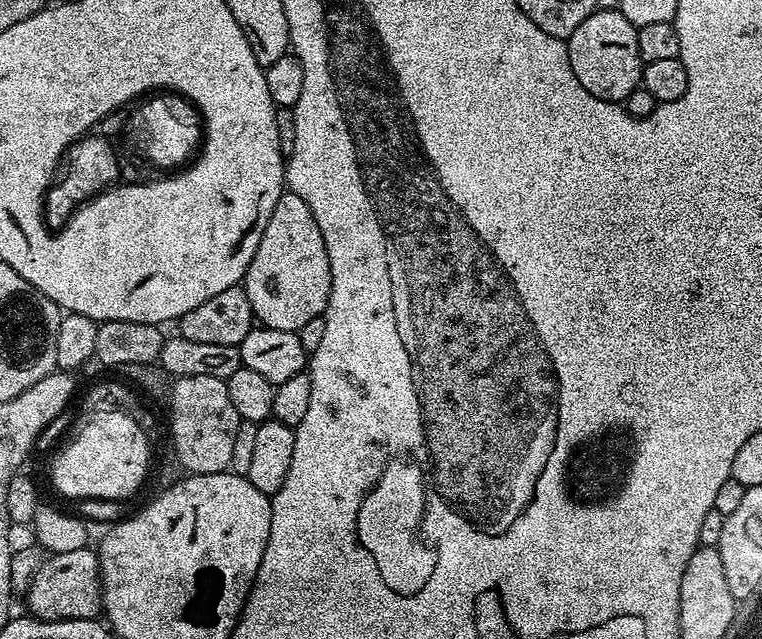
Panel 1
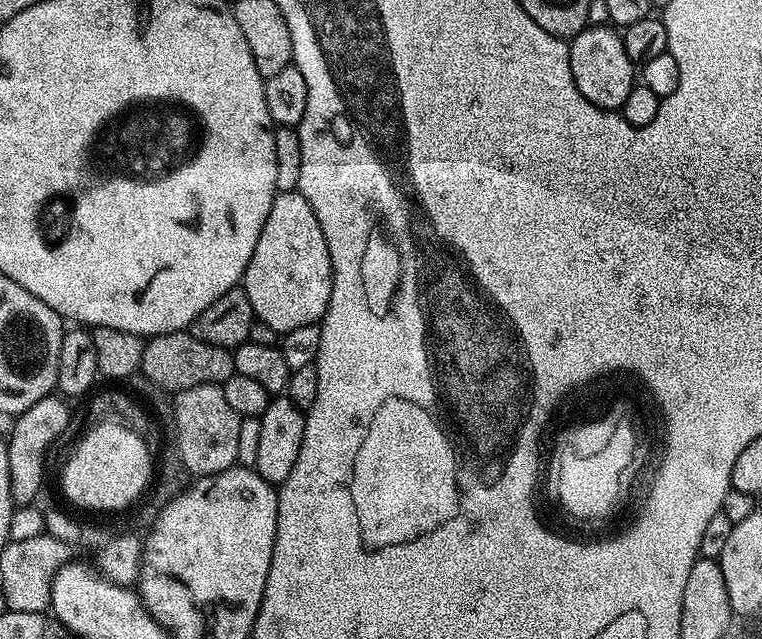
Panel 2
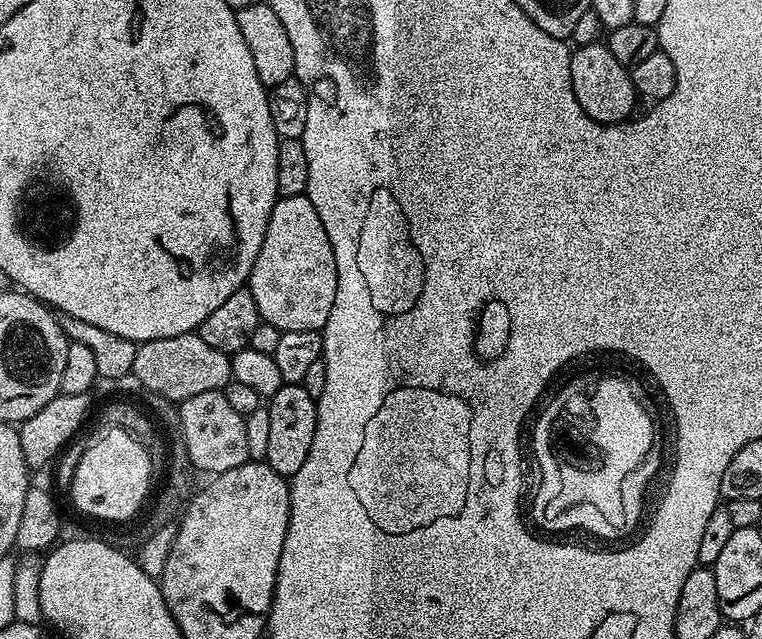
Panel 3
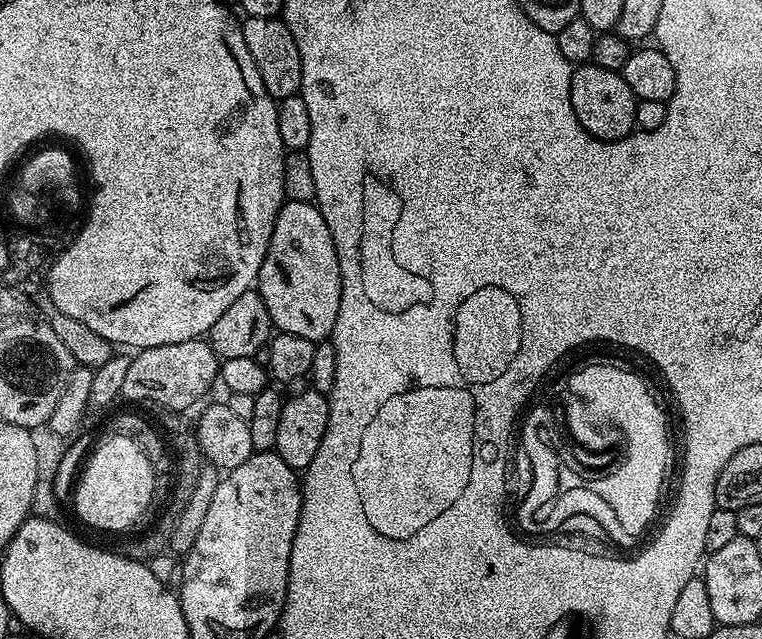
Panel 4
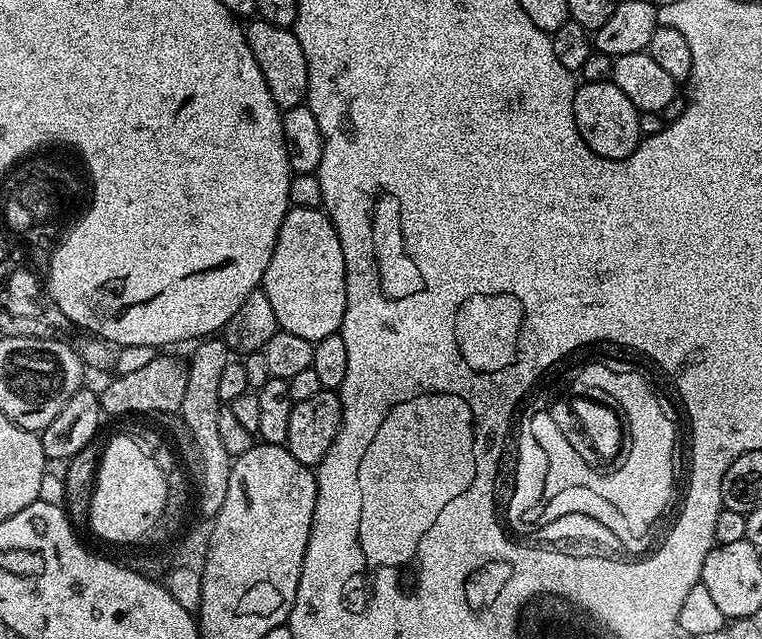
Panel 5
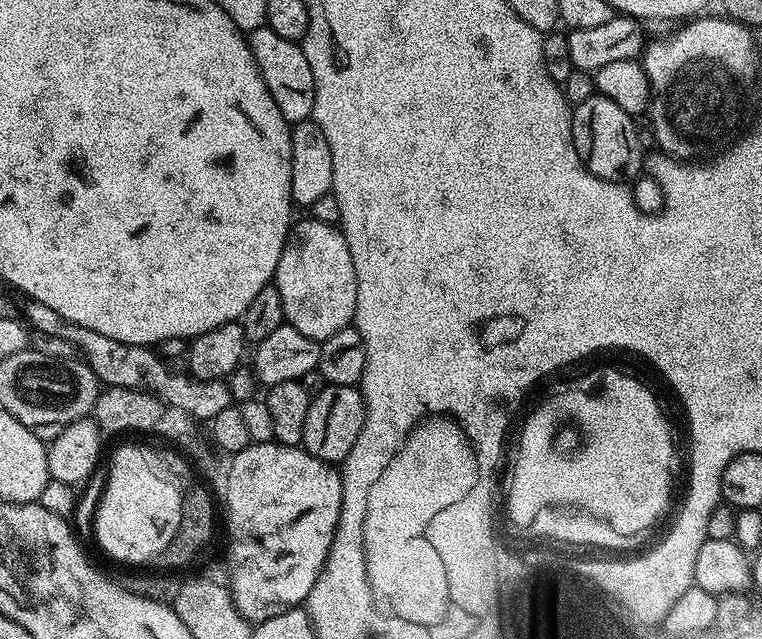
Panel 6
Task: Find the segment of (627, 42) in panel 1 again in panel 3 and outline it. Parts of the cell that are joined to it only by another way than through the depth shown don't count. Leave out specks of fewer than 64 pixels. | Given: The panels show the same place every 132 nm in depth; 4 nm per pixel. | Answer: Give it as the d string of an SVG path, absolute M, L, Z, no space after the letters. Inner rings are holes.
M607 43L582 45L572 52L570 58L570 82L578 106L599 124L623 124L633 115L632 107L638 103L636 88L632 84L632 73L610 54Z

